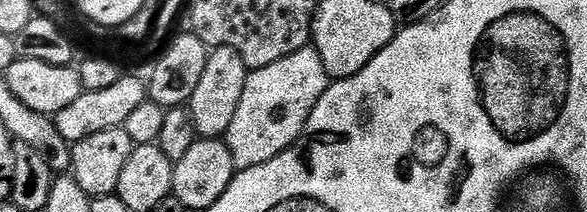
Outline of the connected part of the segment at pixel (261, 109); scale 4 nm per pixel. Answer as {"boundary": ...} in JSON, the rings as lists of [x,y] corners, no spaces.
{"boundary":[[[313,46],[296,50],[296,54],[288,54],[288,58],[280,58],[280,62],[272,62],[272,66],[253,69],[244,82],[244,95],[240,97],[240,106],[236,106],[232,126],[228,126],[224,137],[225,144],[231,151],[235,169],[260,166],[276,158],[284,150],[293,148],[295,142],[302,138],[308,118],[312,110],[316,110],[316,102],[320,102],[320,98],[331,83],[330,76],[324,70],[324,62],[320,62],[320,54]]]}

